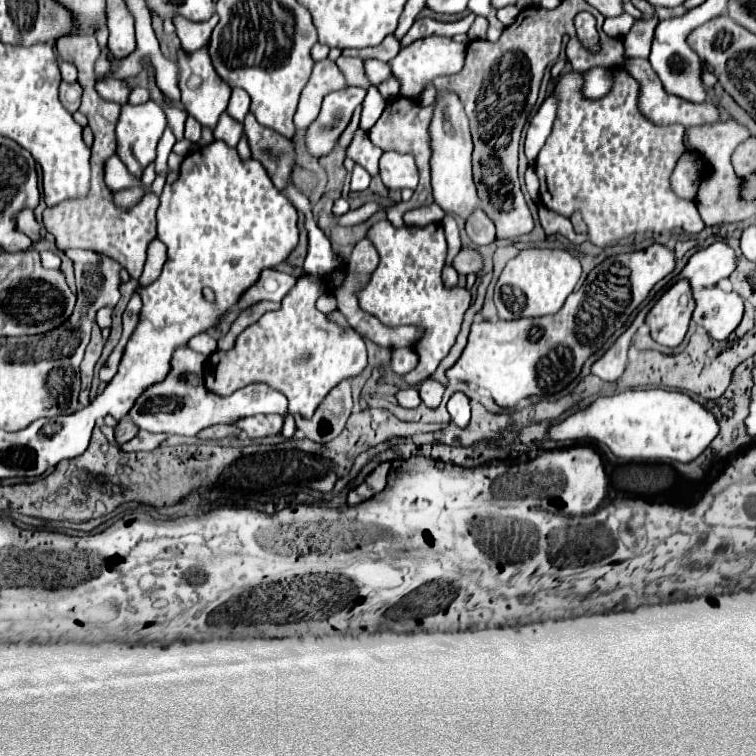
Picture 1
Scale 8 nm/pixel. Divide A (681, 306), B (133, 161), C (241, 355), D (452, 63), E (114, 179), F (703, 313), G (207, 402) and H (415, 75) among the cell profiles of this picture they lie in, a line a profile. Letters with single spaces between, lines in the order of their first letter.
A
B
C
D H
E
F
G

